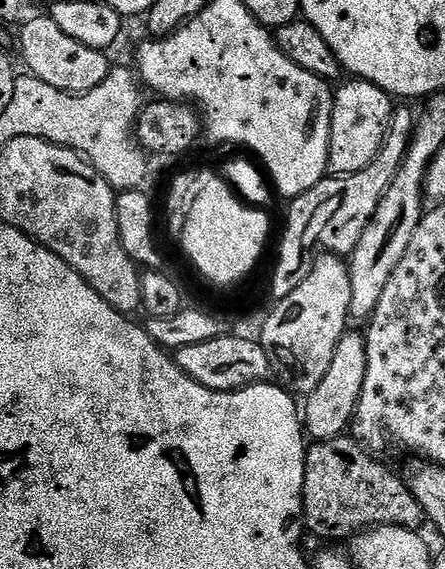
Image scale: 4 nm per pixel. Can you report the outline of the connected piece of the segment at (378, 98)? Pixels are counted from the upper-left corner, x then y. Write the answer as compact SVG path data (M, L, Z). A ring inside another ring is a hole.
M357 78L347 81L347 84L337 85L332 106L329 171L336 176L351 176L353 172L364 170L374 161L390 133L396 111L396 104L390 93L380 86Z

